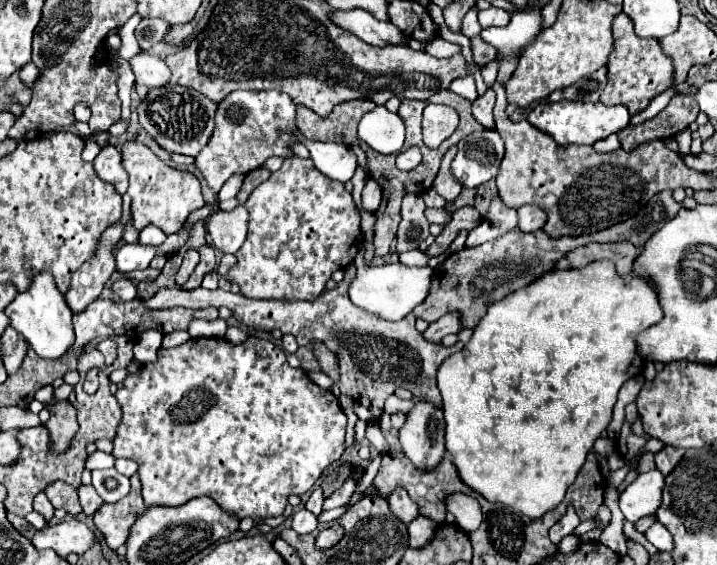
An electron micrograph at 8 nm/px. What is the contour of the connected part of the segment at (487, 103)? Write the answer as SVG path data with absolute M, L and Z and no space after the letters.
M486 92L484 96L480 96L474 104L472 104L472 116L476 118L478 124L482 124L484 128L488 130L494 130L494 114L492 114L492 108L494 108L494 92Z

